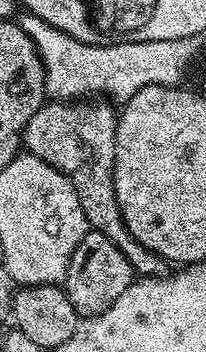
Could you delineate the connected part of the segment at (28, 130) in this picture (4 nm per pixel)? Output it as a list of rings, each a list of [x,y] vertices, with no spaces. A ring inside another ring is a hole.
[[[96,98],[91,102],[46,102],[24,128],[22,144],[31,155],[46,161],[68,177],[82,202],[89,229],[106,234],[106,238],[110,238],[110,242],[114,242],[118,250],[126,254],[126,262],[130,262],[137,277],[165,277],[170,272],[169,261],[146,250],[142,242],[132,237],[118,206],[118,194],[114,194],[112,179],[117,119],[117,109],[104,98]]]

